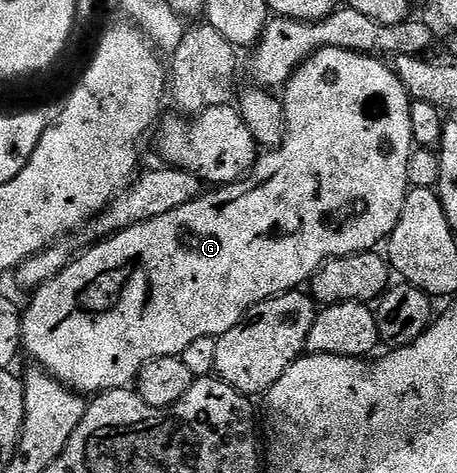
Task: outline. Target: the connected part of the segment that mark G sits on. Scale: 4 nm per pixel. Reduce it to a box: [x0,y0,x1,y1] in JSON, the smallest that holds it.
[21,45,415,395]

